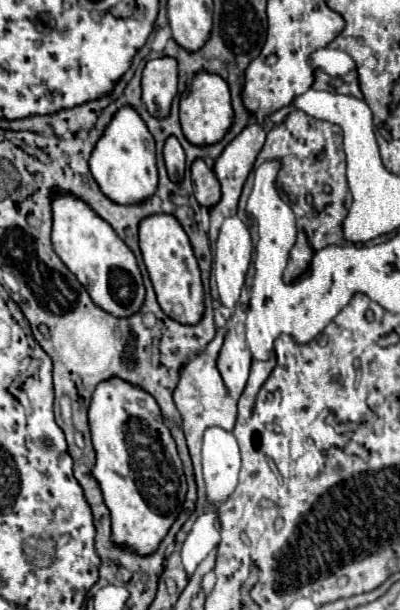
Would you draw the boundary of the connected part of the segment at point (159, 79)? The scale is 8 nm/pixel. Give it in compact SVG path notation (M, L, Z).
M171 57L149 61L143 71L141 89L147 111L157 119L169 117L171 101L177 95L177 61Z

